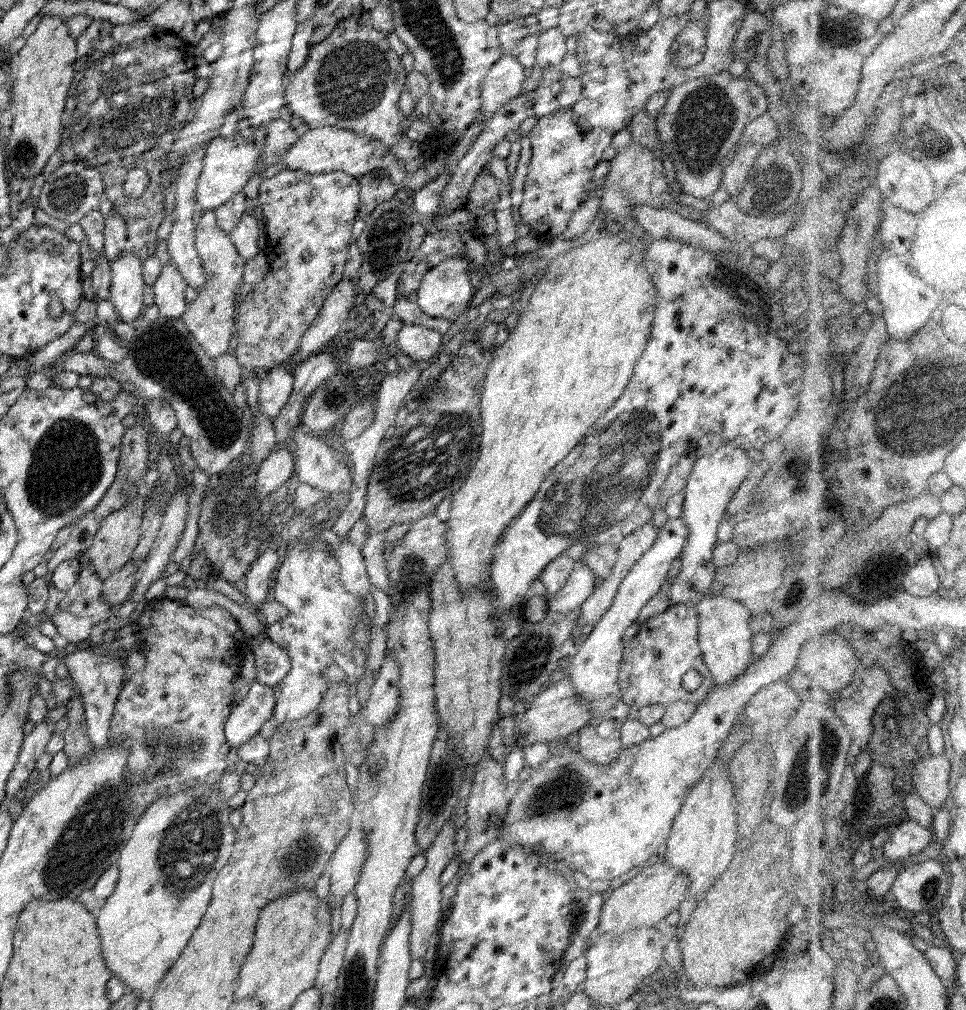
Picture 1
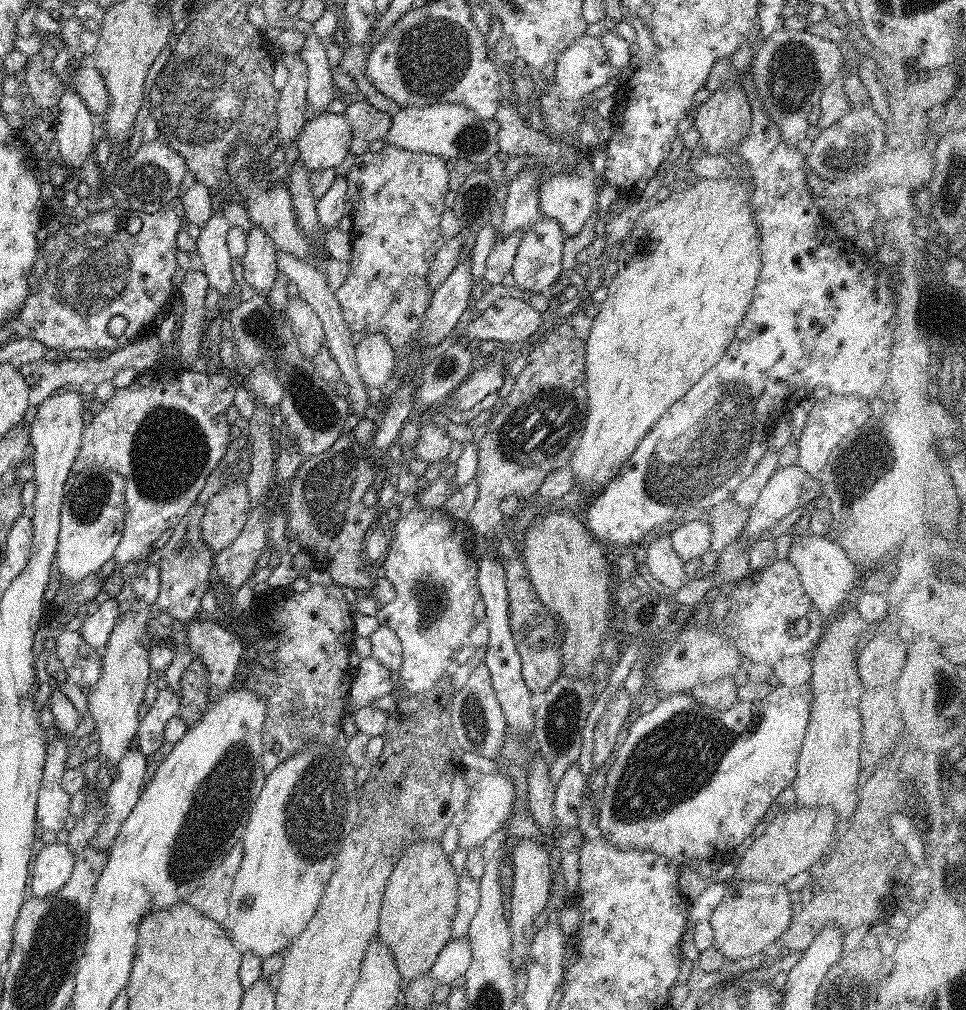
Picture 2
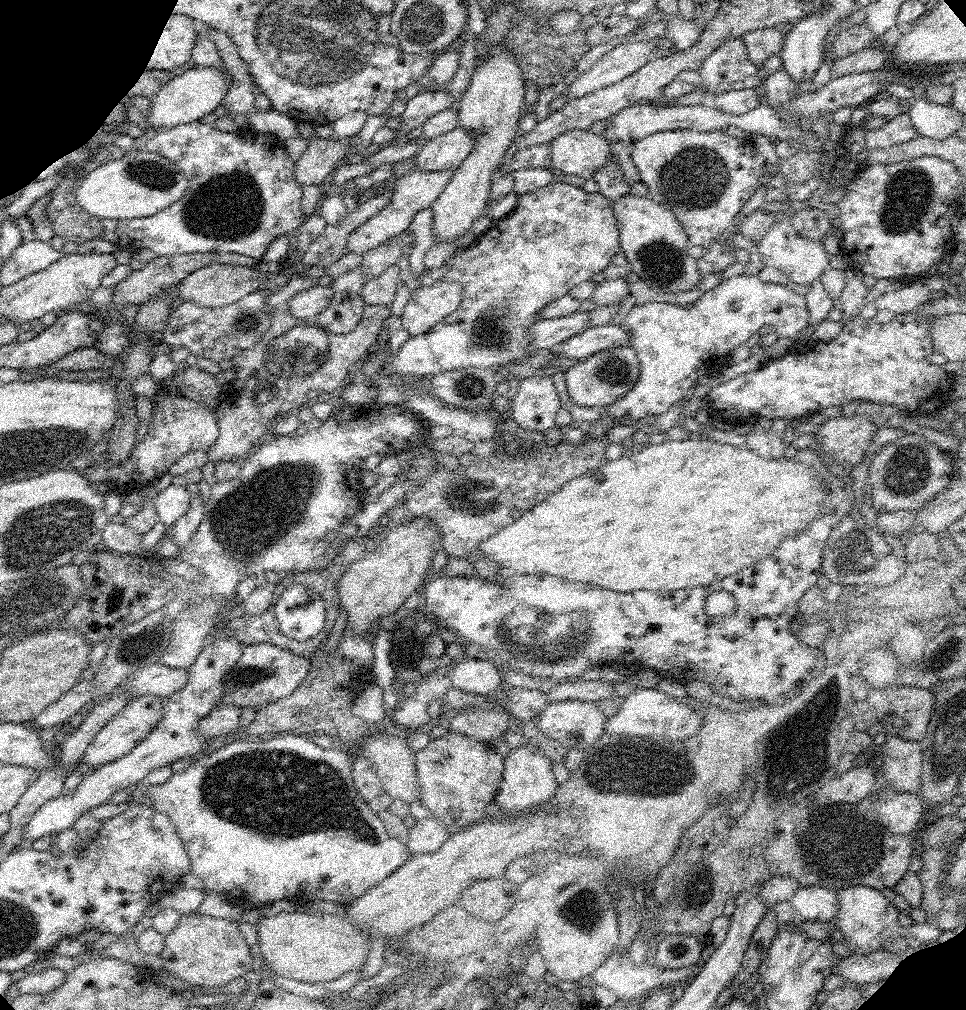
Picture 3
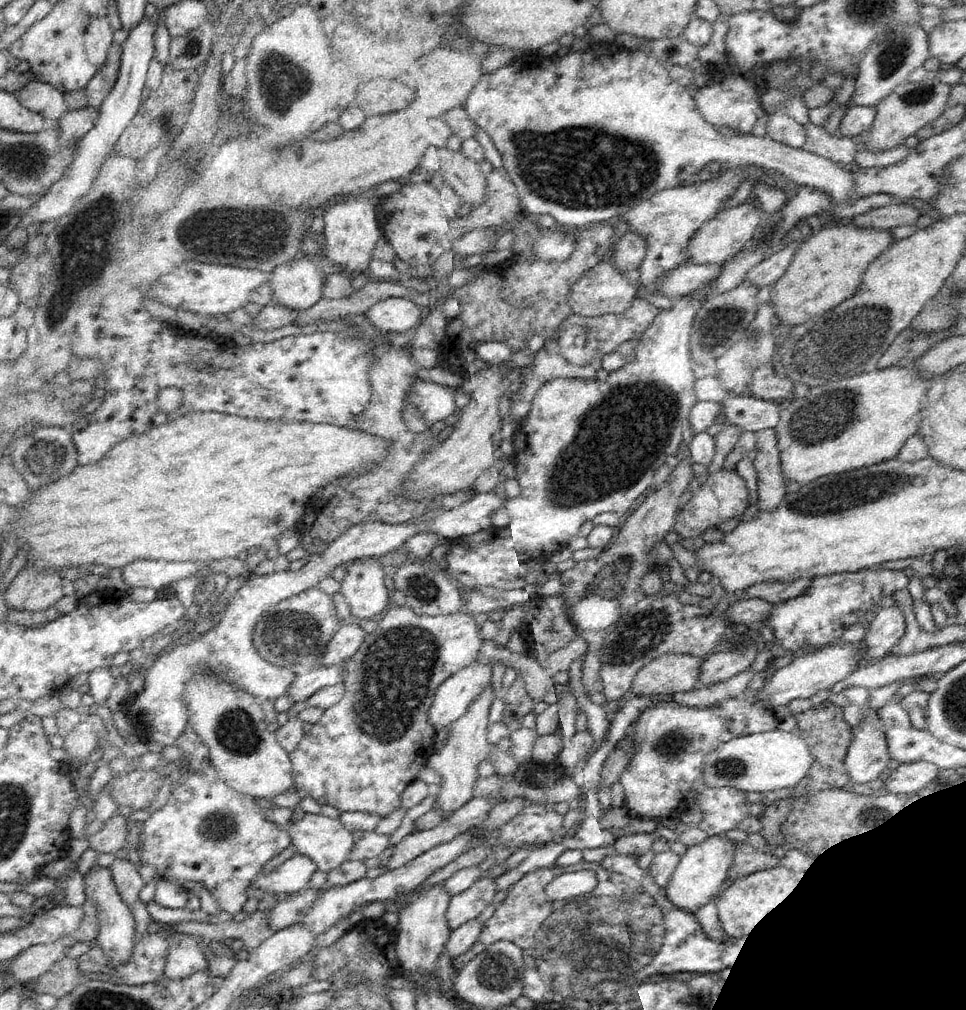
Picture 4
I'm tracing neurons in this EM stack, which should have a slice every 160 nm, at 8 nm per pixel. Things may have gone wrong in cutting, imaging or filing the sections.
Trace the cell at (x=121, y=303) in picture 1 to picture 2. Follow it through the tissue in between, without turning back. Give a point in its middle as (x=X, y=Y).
(x=212, y=242)

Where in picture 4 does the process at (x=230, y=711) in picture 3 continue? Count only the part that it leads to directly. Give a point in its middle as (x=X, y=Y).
(x=631, y=247)

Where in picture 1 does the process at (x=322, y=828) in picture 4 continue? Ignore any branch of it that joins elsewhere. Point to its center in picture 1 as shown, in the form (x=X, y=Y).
(x=229, y=165)

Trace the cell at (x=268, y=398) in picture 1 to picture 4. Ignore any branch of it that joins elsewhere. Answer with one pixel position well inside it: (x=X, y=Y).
(x=452, y=699)

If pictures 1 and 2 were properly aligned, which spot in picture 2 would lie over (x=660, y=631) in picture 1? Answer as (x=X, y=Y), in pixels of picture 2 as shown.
(x=770, y=593)

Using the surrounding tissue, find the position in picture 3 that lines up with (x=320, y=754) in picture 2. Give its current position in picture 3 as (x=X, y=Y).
(x=72, y=511)

